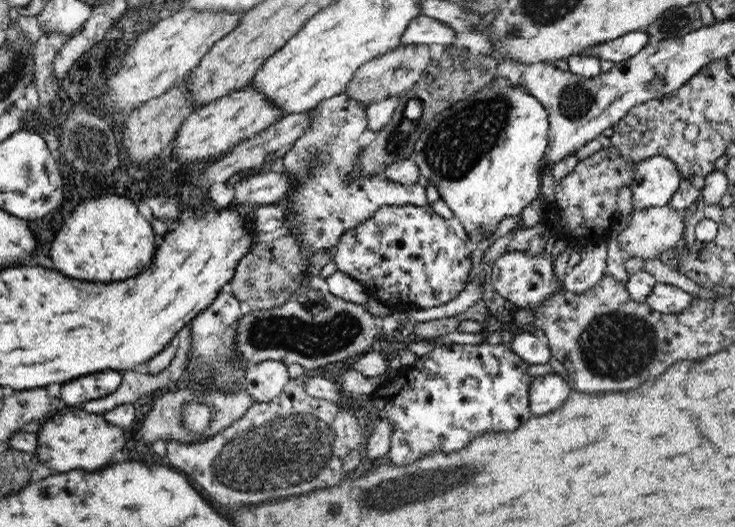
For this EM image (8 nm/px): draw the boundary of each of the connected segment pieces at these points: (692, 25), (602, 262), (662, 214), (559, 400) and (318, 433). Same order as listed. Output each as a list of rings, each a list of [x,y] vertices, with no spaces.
[[[697,3],[670,7],[645,30],[652,41],[680,38],[702,27],[701,12]]]
[[[589,243],[585,249],[584,258],[562,277],[563,288],[568,292],[576,294],[586,292],[598,284],[600,278],[606,274],[606,244]]]
[[[669,204],[664,206],[635,210],[628,226],[619,234],[617,240],[626,257],[659,258],[664,251],[672,250],[680,245],[686,228],[682,212],[672,208]]]
[[[558,368],[550,374],[532,377],[528,390],[528,406],[532,416],[554,412],[566,402],[572,388]]]
[[[305,376],[290,379],[280,396],[267,403],[252,403],[244,416],[235,420],[216,436],[182,444],[167,440],[166,457],[172,468],[182,472],[198,486],[202,486],[212,498],[222,504],[260,504],[268,500],[280,500],[286,496],[298,496],[320,486],[334,486],[352,474],[344,471],[344,458],[353,450],[364,452],[367,437],[360,413],[338,403],[310,396],[305,389]]]

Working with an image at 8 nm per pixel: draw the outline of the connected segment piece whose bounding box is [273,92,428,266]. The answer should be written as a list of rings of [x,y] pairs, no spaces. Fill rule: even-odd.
[[[342,92],[332,98],[320,101],[310,110],[310,127],[302,132],[300,138],[296,138],[285,150],[282,151],[283,173],[288,175],[291,182],[291,192],[284,198],[278,199],[273,204],[282,205],[284,209],[284,223],[288,235],[292,235],[298,243],[302,263],[310,263],[310,258],[315,254],[330,254],[330,260],[334,258],[334,248],[339,238],[350,229],[358,226],[366,219],[372,218],[374,213],[382,206],[424,206],[428,205],[426,190],[420,184],[402,185],[392,182],[381,174],[357,174],[355,166],[359,154],[364,150],[358,143],[358,139],[364,132],[370,130],[368,123],[367,104],[352,98],[348,93]]]

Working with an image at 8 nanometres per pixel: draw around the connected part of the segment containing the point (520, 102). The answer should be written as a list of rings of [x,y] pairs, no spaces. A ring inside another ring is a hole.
[[[498,76],[481,93],[457,102],[440,112],[415,142],[411,159],[418,163],[420,174],[436,188],[442,201],[450,207],[467,235],[467,242],[477,246],[488,239],[504,218],[519,216],[534,199],[540,198],[540,164],[549,143],[547,110],[526,90]]]

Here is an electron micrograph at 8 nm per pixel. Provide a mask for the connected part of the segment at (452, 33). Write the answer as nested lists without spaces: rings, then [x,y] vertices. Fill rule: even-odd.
[[[422,14],[412,18],[400,36],[400,44],[404,46],[425,44],[450,46],[454,40],[456,40],[456,31],[453,28],[442,21]]]

